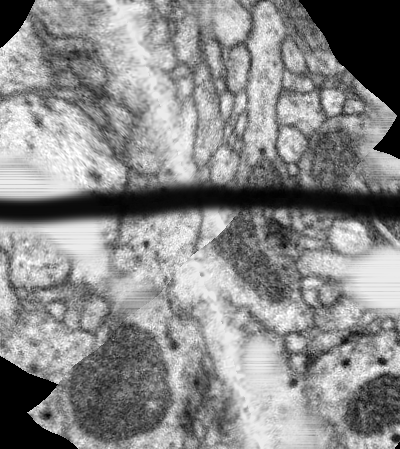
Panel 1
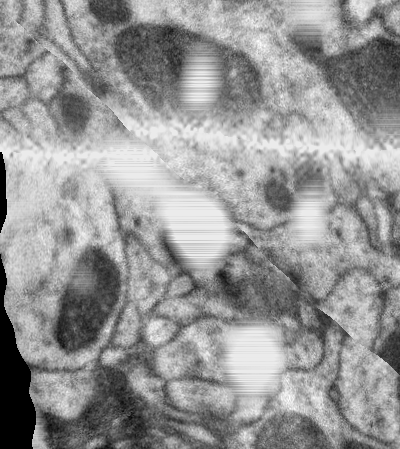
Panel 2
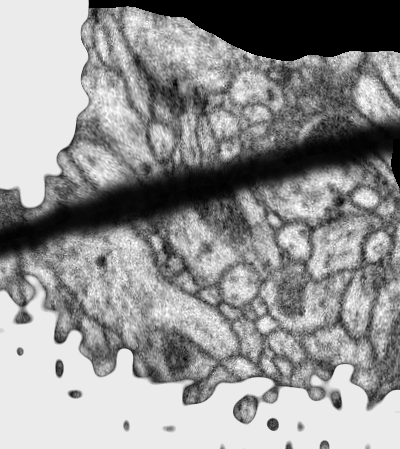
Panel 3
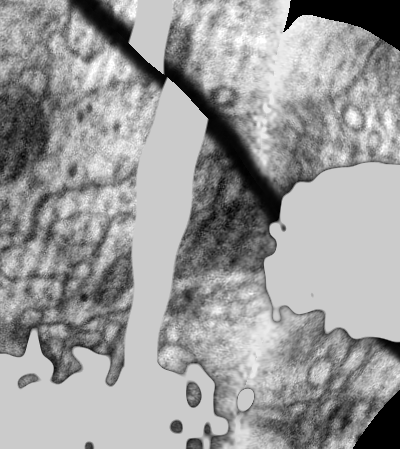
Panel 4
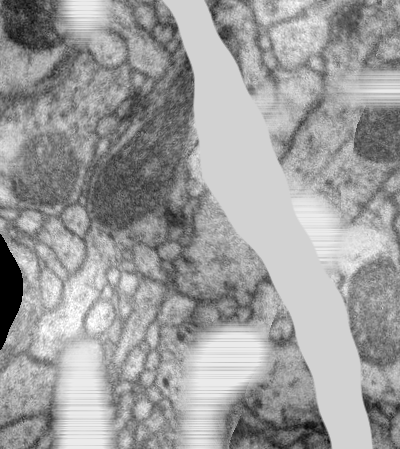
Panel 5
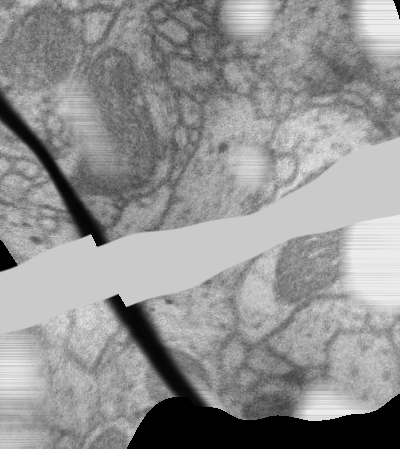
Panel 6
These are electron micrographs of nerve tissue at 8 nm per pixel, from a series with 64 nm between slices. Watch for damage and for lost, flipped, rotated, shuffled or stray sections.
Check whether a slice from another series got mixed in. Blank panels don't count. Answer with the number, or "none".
2

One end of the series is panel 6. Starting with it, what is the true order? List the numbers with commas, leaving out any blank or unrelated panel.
6, 5, 1, 4, 3

